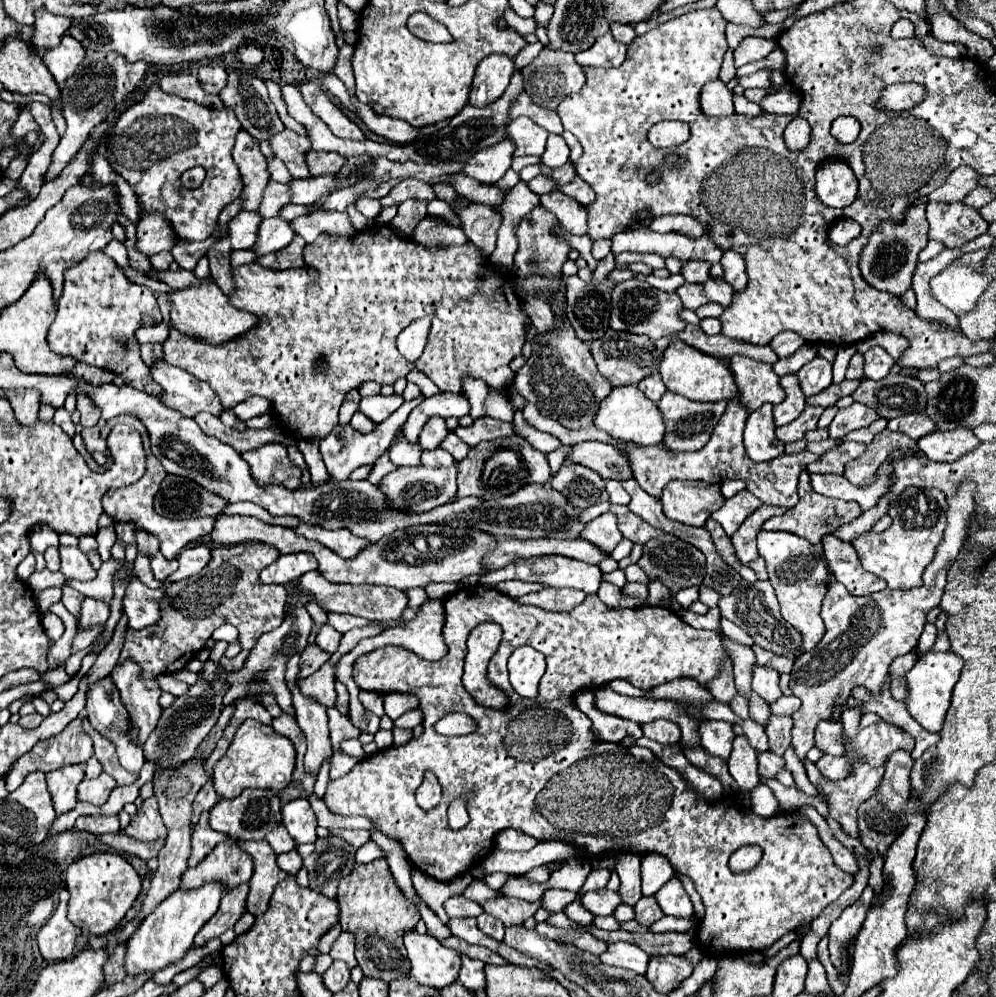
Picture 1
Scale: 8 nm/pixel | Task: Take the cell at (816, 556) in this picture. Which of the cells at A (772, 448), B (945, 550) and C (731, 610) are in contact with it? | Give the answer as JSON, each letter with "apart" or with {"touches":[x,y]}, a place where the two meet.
{"A":"apart","B":{"touches":[821,619]},"C":{"touches":[784,617]}}

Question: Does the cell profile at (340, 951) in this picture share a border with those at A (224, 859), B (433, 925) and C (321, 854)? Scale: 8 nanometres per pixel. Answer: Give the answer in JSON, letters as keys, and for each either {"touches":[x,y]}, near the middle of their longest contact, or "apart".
{"A":"apart","B":"apart","C":"apart"}

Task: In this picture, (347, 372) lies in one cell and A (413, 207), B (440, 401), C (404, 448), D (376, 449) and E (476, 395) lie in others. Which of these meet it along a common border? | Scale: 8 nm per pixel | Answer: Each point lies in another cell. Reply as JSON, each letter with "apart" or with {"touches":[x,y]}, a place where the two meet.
{"A":{"touches":[399,233]},"B":{"touches":[451,392]},"C":"apart","D":{"touches":[330,433]},"E":{"touches":[475,380]}}

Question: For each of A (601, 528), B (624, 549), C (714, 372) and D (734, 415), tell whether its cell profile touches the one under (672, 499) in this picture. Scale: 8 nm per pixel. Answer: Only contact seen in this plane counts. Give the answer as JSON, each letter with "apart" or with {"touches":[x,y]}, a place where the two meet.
{"A":"apart","B":"apart","C":"apart","D":{"touches":[687,480]}}

